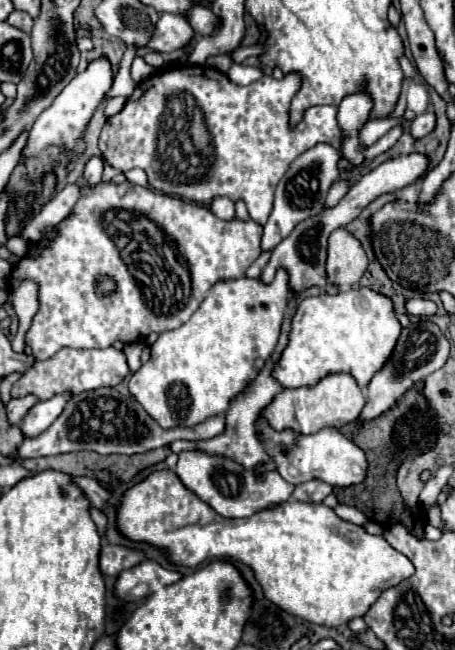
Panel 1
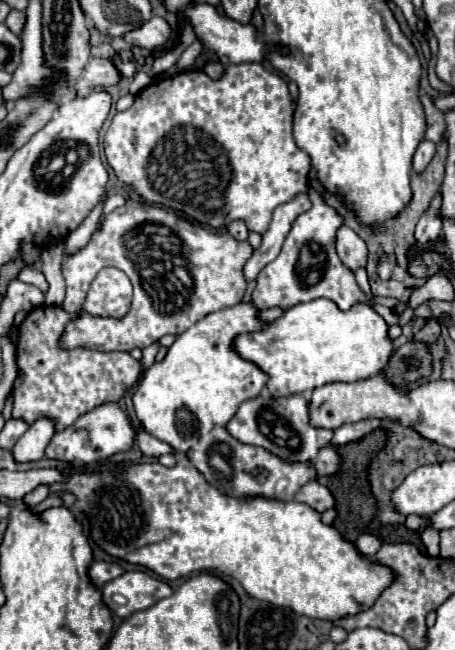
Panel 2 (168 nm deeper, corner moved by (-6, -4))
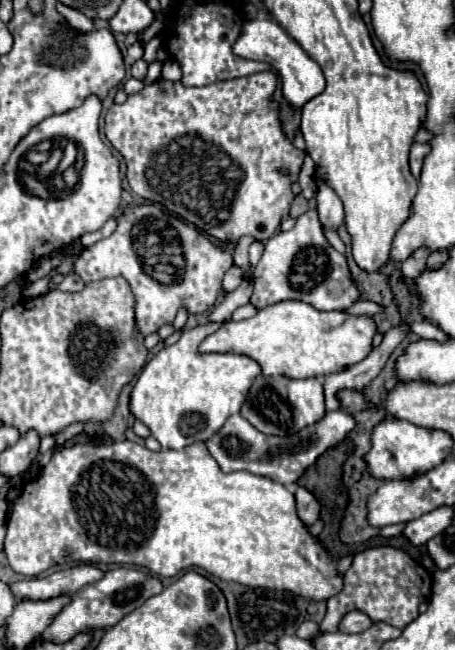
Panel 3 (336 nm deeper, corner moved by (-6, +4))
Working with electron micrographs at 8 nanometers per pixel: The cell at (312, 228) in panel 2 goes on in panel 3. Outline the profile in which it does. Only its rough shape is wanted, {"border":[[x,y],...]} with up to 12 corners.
{"border":[[315,208],[265,242],[251,276],[259,310],[361,298]]}

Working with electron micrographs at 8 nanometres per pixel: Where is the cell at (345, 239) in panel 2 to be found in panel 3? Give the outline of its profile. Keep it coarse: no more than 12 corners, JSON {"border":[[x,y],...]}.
{"border":[[319,182],[315,198],[321,224],[337,230],[345,220],[339,196]]}

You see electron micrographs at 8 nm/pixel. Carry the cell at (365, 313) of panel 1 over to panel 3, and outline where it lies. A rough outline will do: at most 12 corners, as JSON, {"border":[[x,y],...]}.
{"border":[[299,300],[223,324],[199,352],[313,378],[373,350],[371,316]]}

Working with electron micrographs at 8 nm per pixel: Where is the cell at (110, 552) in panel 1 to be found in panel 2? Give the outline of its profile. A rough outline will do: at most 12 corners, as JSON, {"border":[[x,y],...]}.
{"border":[[93,562],[89,580],[95,588],[121,576],[117,564]]}

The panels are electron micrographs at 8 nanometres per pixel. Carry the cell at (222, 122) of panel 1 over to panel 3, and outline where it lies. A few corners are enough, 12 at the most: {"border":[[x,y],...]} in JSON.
{"border":[[273,70],[109,108],[137,196],[265,242],[305,152]]}

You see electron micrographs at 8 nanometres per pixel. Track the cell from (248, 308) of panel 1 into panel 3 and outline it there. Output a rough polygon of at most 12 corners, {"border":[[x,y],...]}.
{"border":[[183,330],[145,364],[131,412],[163,448],[213,436],[261,366]]}

